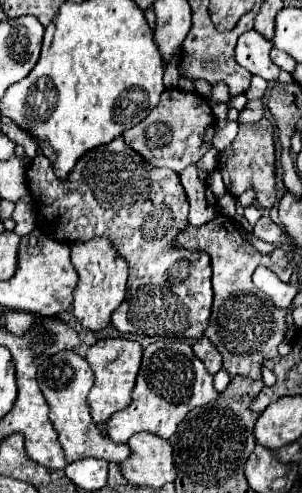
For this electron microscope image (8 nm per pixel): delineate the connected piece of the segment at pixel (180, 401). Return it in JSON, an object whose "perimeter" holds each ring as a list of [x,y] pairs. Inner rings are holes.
{"perimeter":[[[156,340],[142,354],[142,366],[138,370],[136,386],[132,390],[132,402],[128,408],[116,412],[106,422],[106,434],[114,442],[128,442],[138,432],[150,432],[160,438],[170,438],[184,416],[196,408],[218,398],[212,386],[212,376],[206,374],[202,362],[194,356],[192,346],[184,340]]]}

